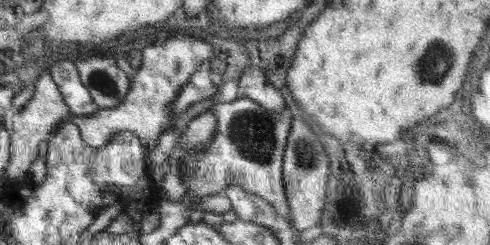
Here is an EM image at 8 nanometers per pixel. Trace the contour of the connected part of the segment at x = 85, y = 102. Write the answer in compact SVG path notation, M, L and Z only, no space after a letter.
M70 61L52 63L51 76L58 86L71 115L87 116L99 110L99 105L92 99L91 93L84 87L77 67Z

